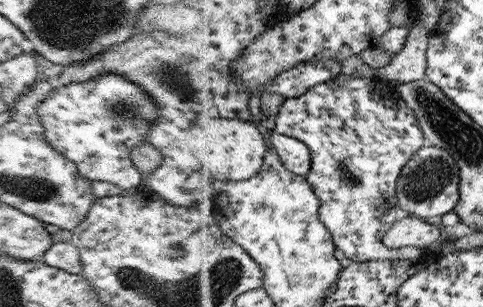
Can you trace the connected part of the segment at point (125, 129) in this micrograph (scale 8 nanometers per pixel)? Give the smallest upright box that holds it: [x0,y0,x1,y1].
[36,73,161,190]

